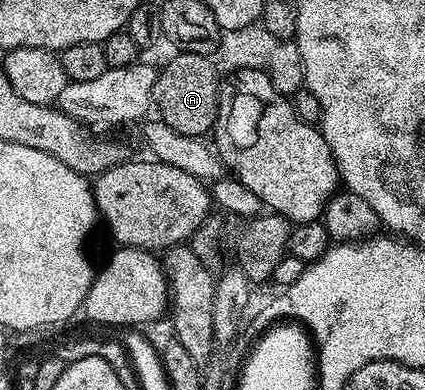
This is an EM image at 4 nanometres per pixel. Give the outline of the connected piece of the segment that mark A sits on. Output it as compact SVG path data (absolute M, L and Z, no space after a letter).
M184 52L174 55L165 67L157 70L152 105L161 113L158 114L160 121L165 122L175 132L200 139L208 135L217 122L223 78L219 73L218 63L210 55Z

